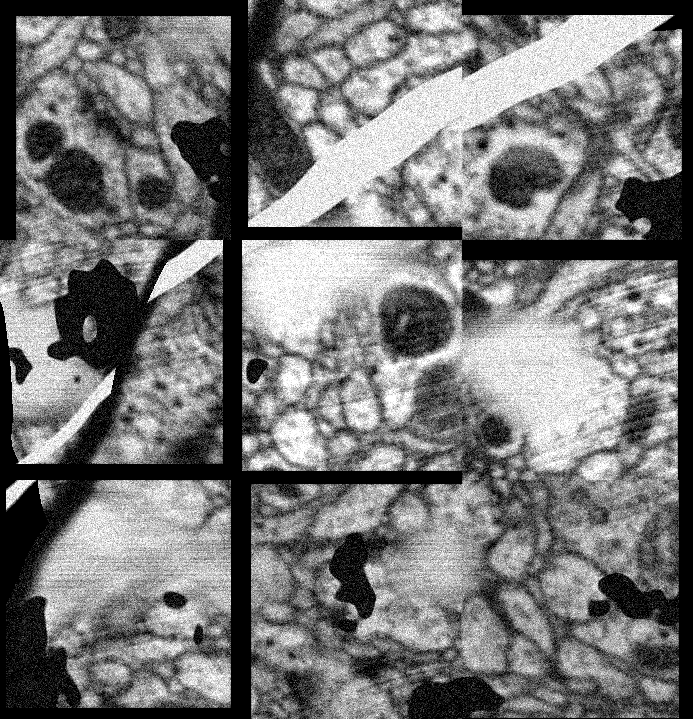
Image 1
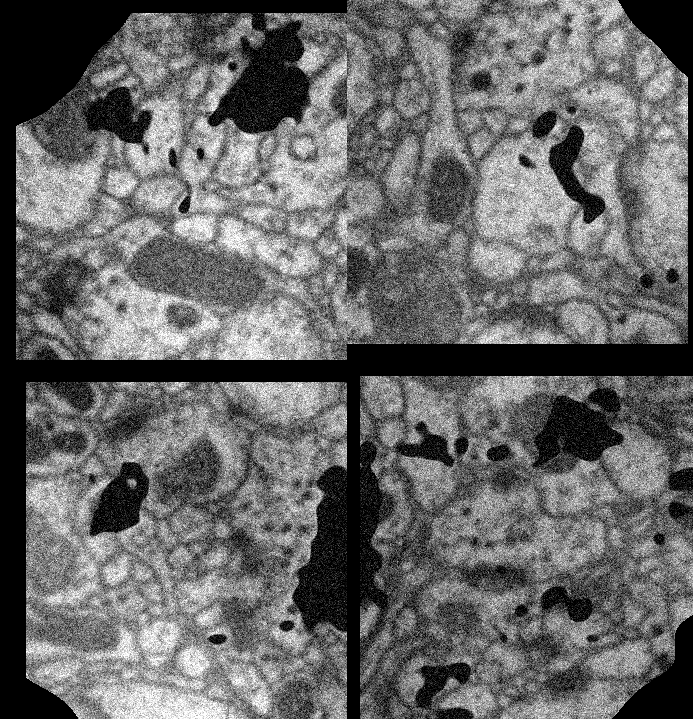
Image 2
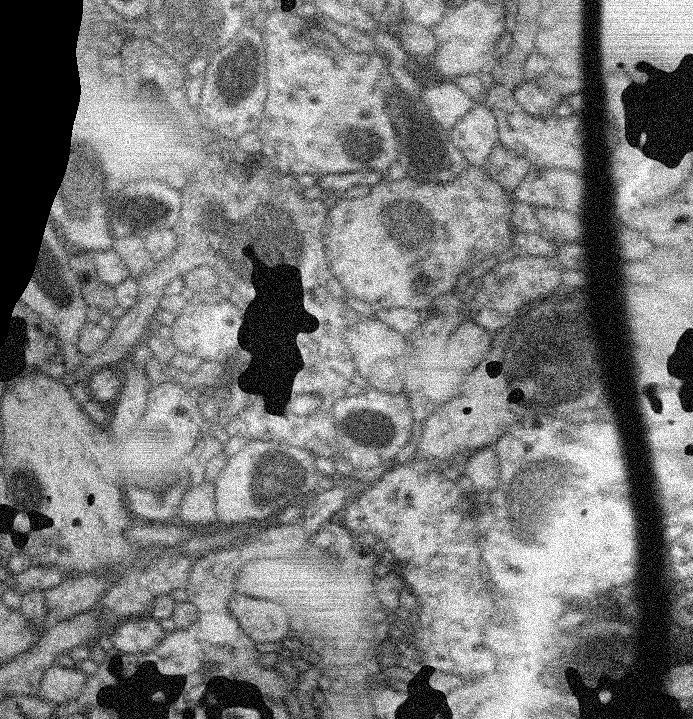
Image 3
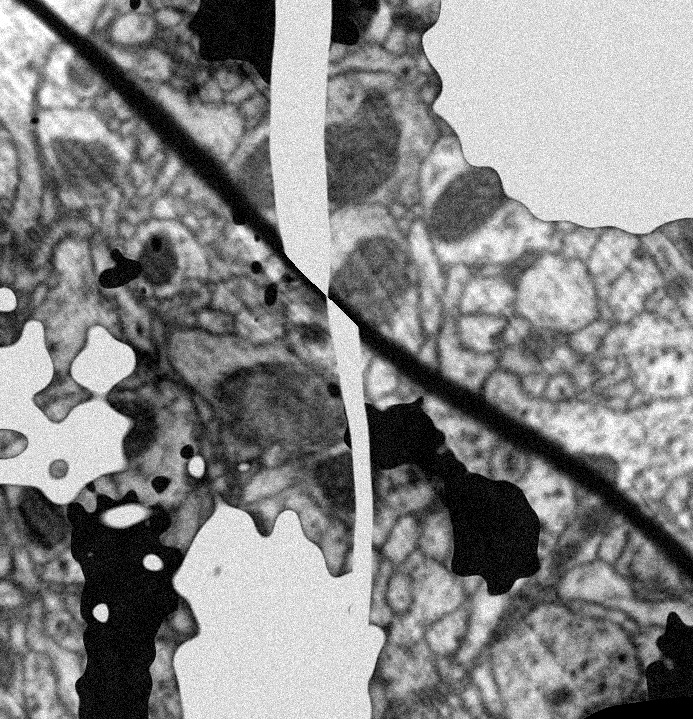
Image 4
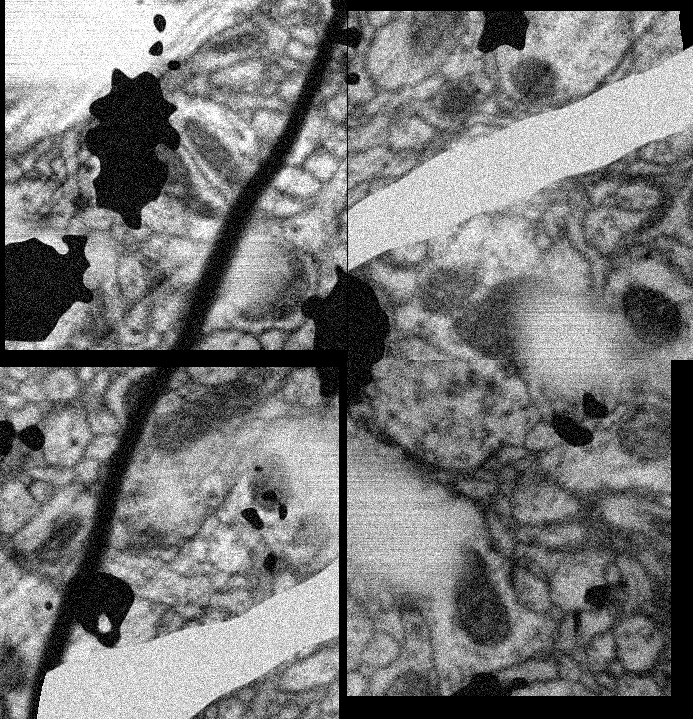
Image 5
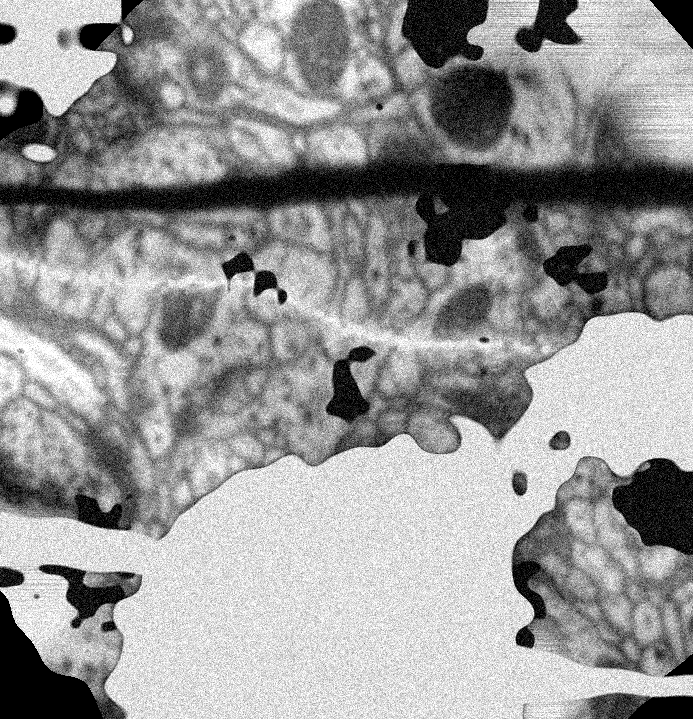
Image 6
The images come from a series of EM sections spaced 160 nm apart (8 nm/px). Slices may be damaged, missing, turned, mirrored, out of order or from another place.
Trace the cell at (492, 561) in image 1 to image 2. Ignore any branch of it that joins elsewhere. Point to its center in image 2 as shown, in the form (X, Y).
(582, 321)

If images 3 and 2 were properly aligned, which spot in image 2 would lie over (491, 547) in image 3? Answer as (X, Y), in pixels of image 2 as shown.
(548, 495)

